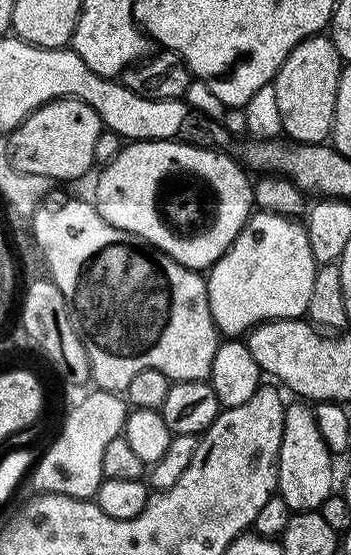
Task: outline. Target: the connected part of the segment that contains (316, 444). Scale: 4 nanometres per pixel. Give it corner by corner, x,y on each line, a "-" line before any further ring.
296,403
300,405
289,404
284,411
284,430
282,431
282,447
280,448
280,462
276,468
276,480
278,482
278,495
283,498
284,502
288,504
289,510
292,511
316,511
321,508
320,504
327,499
331,493
334,493
334,485
332,489
332,461
334,461
334,454
328,450
326,443
322,439
322,431
318,431
318,419
316,418
316,410
311,404

